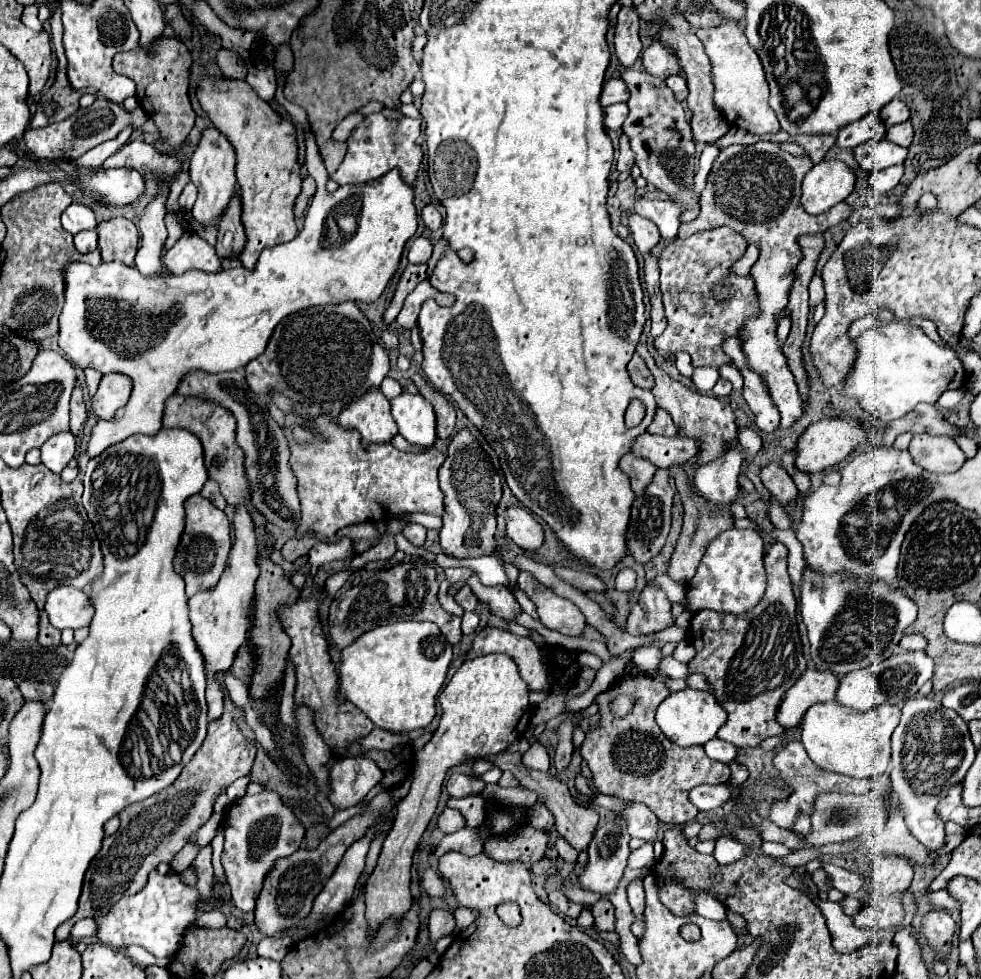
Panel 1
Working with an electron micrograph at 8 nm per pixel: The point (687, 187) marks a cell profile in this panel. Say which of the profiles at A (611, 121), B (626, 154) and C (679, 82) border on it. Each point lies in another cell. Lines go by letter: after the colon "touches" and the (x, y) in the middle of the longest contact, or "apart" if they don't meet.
A: touches (627, 115)
B: touches (631, 146)
C: touches (672, 91)

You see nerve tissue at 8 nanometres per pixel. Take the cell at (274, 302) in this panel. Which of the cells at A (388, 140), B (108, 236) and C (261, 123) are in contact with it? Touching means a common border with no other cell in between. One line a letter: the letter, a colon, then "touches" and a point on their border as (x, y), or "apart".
A: touches (381, 176)
B: touches (119, 262)
C: touches (266, 248)

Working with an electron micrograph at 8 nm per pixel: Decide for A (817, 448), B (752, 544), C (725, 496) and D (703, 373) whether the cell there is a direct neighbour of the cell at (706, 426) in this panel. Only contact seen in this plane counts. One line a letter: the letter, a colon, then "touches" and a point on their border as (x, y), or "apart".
A: apart
B: apart
C: touches (718, 458)
D: touches (699, 391)

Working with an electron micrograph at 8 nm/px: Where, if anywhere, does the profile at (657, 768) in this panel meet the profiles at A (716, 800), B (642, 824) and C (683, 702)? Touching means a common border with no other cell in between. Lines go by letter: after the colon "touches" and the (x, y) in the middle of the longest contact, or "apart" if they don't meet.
A: touches (696, 786)
B: touches (647, 806)
C: touches (664, 734)

